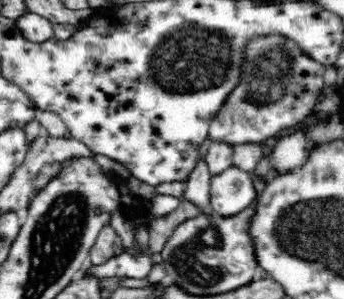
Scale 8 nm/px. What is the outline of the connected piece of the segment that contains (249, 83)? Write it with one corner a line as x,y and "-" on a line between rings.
280,35
249,41
239,85
211,120
208,138
213,143
233,145
266,140
281,129
302,125
312,113
317,95
325,87
325,66
311,59
289,39

